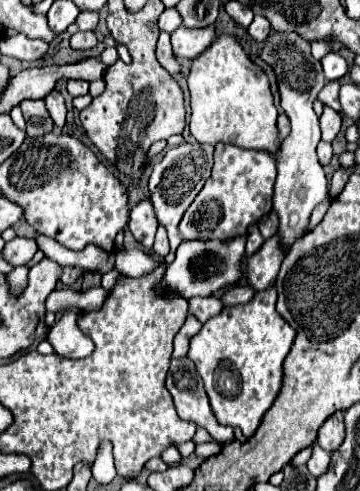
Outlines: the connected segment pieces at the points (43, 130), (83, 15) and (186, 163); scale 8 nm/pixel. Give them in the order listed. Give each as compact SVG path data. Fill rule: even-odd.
M24 100L20 104L20 108L22 108L26 124L28 124L28 128L26 128L28 136L44 136L54 130L52 118L46 112L44 100Z
M80 12L76 22L68 28L68 34L74 34L78 30L94 30L98 24L98 12Z
M182 142L182 146L170 148L162 162L154 166L152 176L150 176L150 200L156 208L158 222L166 226L168 236L170 236L170 251L175 253L178 244L182 242L178 234L178 224L180 218L184 216L186 208L194 202L196 194L202 190L204 182L210 178L212 172L212 146L210 144L200 144L200 142Z

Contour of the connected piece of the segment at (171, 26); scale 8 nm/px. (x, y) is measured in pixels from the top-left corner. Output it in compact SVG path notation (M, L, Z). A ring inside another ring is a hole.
M166 8L162 14L160 14L160 20L158 20L158 26L160 26L160 30L164 30L164 32L174 32L178 26L182 24L182 16L180 16L180 12L176 10L176 8Z

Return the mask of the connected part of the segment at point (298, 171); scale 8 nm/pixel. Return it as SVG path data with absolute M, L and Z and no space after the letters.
M272 32L266 38L264 48L260 50L260 60L274 68L280 92L280 106L292 122L292 132L286 140L282 140L282 148L276 156L278 178L274 186L274 210L280 216L278 232L282 236L284 248L288 250L306 232L308 218L316 204L328 198L328 182L316 156L320 126L318 116L312 110L312 102L324 86L324 72L320 60L312 58L308 40L304 40L298 32Z

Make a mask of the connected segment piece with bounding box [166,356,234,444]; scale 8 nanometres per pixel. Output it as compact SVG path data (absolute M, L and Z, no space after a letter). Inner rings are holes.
M188 356L170 360L166 388L174 398L174 406L180 418L192 420L198 426L206 428L212 434L212 438L220 444L234 440L234 428L222 426L214 420L202 378L196 372L194 362L188 360Z

